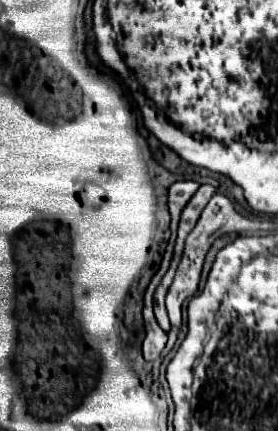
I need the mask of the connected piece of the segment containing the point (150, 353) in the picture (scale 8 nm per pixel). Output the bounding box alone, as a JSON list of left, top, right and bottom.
[142,287,168,361]

